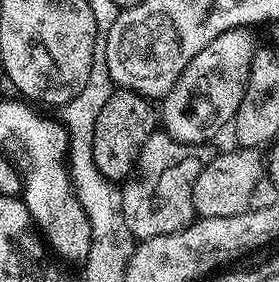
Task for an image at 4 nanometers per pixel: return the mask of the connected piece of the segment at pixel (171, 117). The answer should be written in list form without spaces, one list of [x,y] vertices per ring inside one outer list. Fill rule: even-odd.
[[[248,28],[222,32],[222,36],[210,40],[210,44],[186,64],[182,76],[178,76],[174,88],[170,88],[162,100],[162,126],[170,137],[179,142],[201,144],[235,119],[248,83],[250,60],[258,49],[252,34]]]

